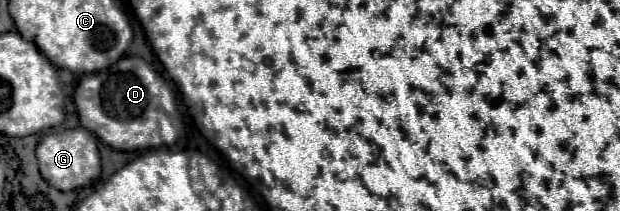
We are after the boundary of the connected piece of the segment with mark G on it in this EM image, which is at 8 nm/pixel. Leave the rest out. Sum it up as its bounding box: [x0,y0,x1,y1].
[37,126,101,192]

